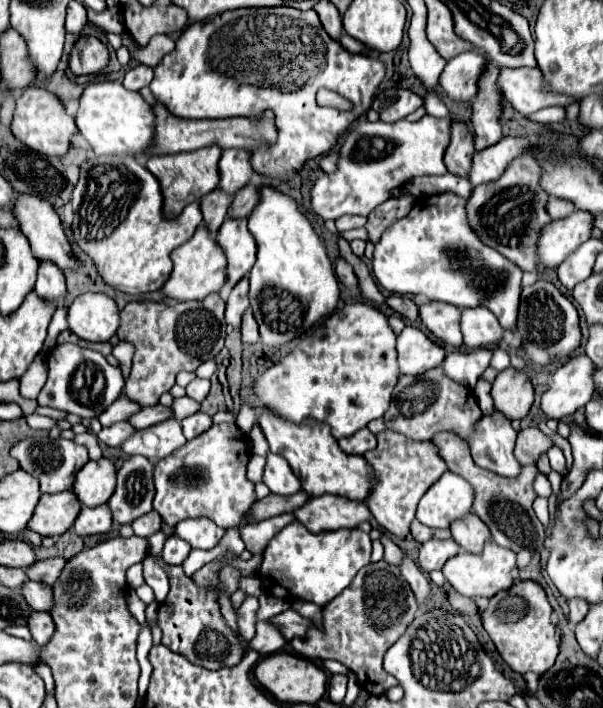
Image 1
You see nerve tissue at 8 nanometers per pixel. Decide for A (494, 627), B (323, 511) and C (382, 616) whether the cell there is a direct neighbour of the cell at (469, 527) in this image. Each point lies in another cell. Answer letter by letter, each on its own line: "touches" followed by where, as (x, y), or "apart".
A: apart
B: apart
C: apart

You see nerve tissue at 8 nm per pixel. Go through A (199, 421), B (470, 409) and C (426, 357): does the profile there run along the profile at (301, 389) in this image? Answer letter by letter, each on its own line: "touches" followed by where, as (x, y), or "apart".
A: apart
B: touches (391, 396)
C: touches (396, 355)

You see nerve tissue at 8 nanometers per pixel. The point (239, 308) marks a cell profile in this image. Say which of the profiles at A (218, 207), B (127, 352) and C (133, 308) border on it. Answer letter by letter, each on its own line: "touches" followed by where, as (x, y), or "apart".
A: apart
B: apart
C: touches (224, 314)

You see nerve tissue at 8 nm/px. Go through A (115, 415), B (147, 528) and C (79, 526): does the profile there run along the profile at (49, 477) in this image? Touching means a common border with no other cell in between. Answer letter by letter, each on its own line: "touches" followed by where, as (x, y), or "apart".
A: apart
B: apart
C: apart

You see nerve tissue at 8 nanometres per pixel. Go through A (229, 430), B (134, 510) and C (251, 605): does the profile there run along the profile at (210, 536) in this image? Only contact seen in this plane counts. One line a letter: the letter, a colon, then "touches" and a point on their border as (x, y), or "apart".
A: touches (200, 517)
B: apart
C: apart

